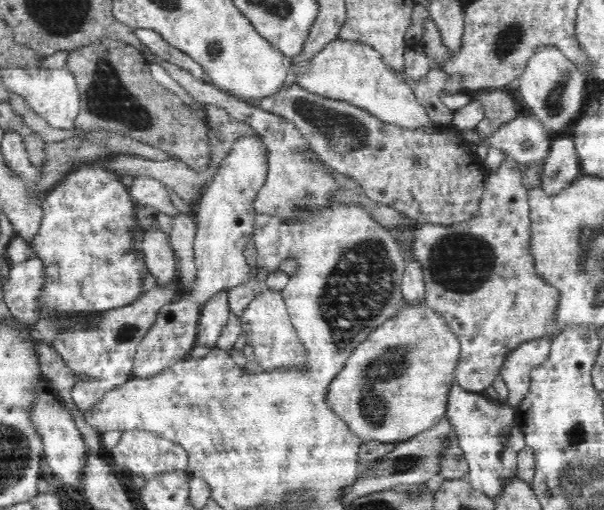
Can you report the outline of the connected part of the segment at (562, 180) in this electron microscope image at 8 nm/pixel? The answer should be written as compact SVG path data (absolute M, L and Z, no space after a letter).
M572 136L552 140L548 157L542 170L542 187L547 195L569 188L581 174L580 160Z

